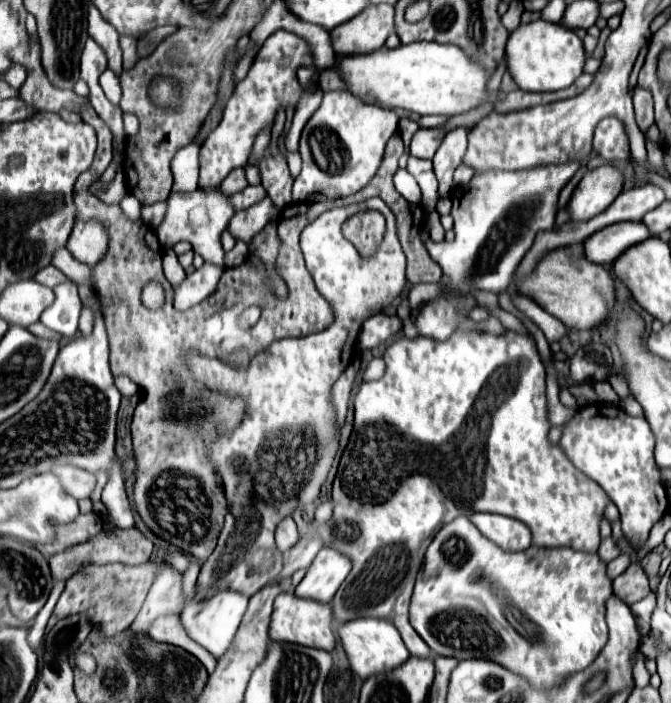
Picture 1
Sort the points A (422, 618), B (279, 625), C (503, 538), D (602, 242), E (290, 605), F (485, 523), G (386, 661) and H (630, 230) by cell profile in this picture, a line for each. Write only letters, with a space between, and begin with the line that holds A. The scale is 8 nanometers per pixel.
A
B E
C F
D H
G

